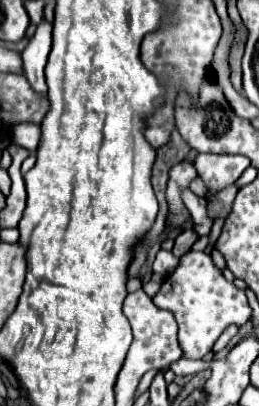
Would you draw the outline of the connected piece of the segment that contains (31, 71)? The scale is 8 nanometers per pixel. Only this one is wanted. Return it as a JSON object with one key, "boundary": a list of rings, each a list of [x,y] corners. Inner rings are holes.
{"boundary":[[[43,19],[35,31],[35,35],[31,37],[29,45],[25,47],[23,55],[23,73],[29,81],[29,85],[33,87],[33,91],[37,93],[47,93],[47,83],[45,83],[45,65],[47,65],[47,57],[51,51],[51,31],[53,25]]]}

